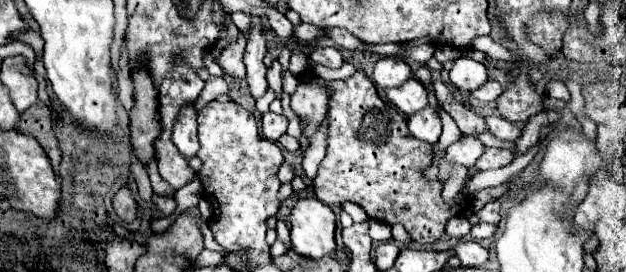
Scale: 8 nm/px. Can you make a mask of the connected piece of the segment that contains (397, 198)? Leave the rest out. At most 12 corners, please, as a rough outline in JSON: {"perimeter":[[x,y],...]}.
{"perimeter":[[364,71],[322,81],[328,151],[314,179],[326,205],[434,243],[470,199],[428,181],[434,149],[410,137]]}

